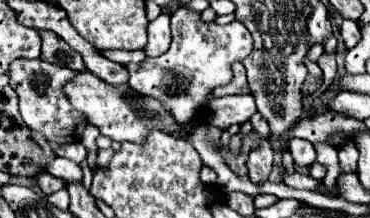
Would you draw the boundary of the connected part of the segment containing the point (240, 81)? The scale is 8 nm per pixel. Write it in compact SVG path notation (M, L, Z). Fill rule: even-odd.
M241 62L233 64L233 82L229 86L217 88L217 92L213 92L213 96L225 96L225 94L249 94L245 66Z

